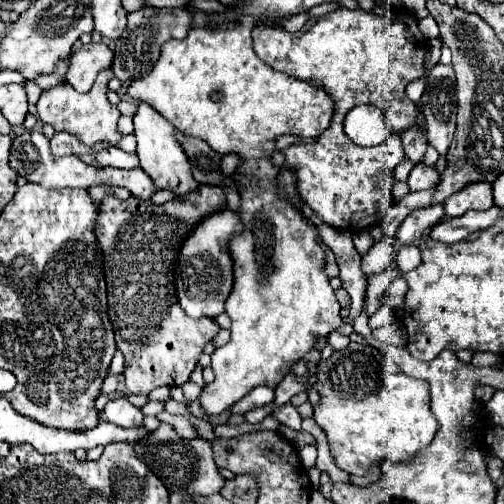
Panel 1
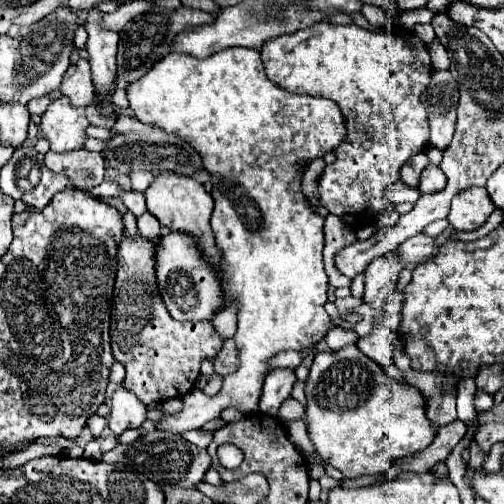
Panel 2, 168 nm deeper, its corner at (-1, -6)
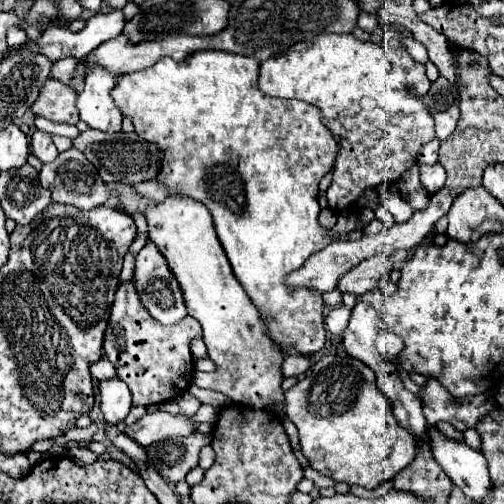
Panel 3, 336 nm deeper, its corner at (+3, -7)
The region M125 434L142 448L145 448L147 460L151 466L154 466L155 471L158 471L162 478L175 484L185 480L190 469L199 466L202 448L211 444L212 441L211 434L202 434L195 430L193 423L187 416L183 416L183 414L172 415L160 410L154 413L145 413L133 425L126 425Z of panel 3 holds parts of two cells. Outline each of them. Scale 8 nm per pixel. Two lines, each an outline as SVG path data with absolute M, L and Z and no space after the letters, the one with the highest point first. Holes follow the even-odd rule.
M159 410L154 413L145 413L133 425L126 425L125 434L142 448L146 448L170 437L186 437L193 434L194 430L193 423L187 416L172 415Z
M194 430L193 434L186 437L176 436L158 441L158 443L151 444L146 447L147 460L154 466L155 471L162 478L170 480L170 482L179 483L185 480L186 475L190 469L199 466L201 450L204 446L211 444L211 434L202 434L198 430Z

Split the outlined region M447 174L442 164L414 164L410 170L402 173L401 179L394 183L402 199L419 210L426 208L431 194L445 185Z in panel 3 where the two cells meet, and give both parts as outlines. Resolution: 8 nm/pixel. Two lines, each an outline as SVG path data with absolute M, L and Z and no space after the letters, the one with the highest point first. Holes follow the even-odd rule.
M440 162L433 164L419 164L418 166L420 182L429 193L434 194L434 192L442 189L445 185L447 174Z
M414 164L410 170L402 173L401 179L398 179L394 185L398 189L399 195L412 209L426 208L429 204L431 193L420 182L418 164Z

